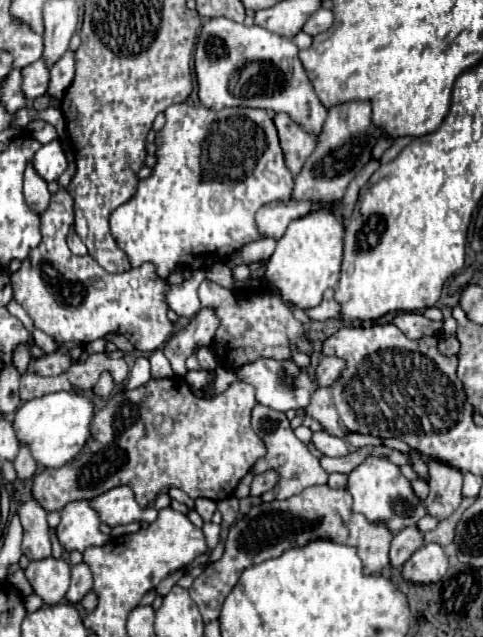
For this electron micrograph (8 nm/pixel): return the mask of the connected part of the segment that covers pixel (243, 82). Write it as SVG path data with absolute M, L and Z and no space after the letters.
M227 17L209 19L201 27L195 49L195 75L201 105L215 111L223 107L259 107L287 113L301 129L319 139L327 109L315 95L297 51L291 39L277 37L257 25L245 27Z

